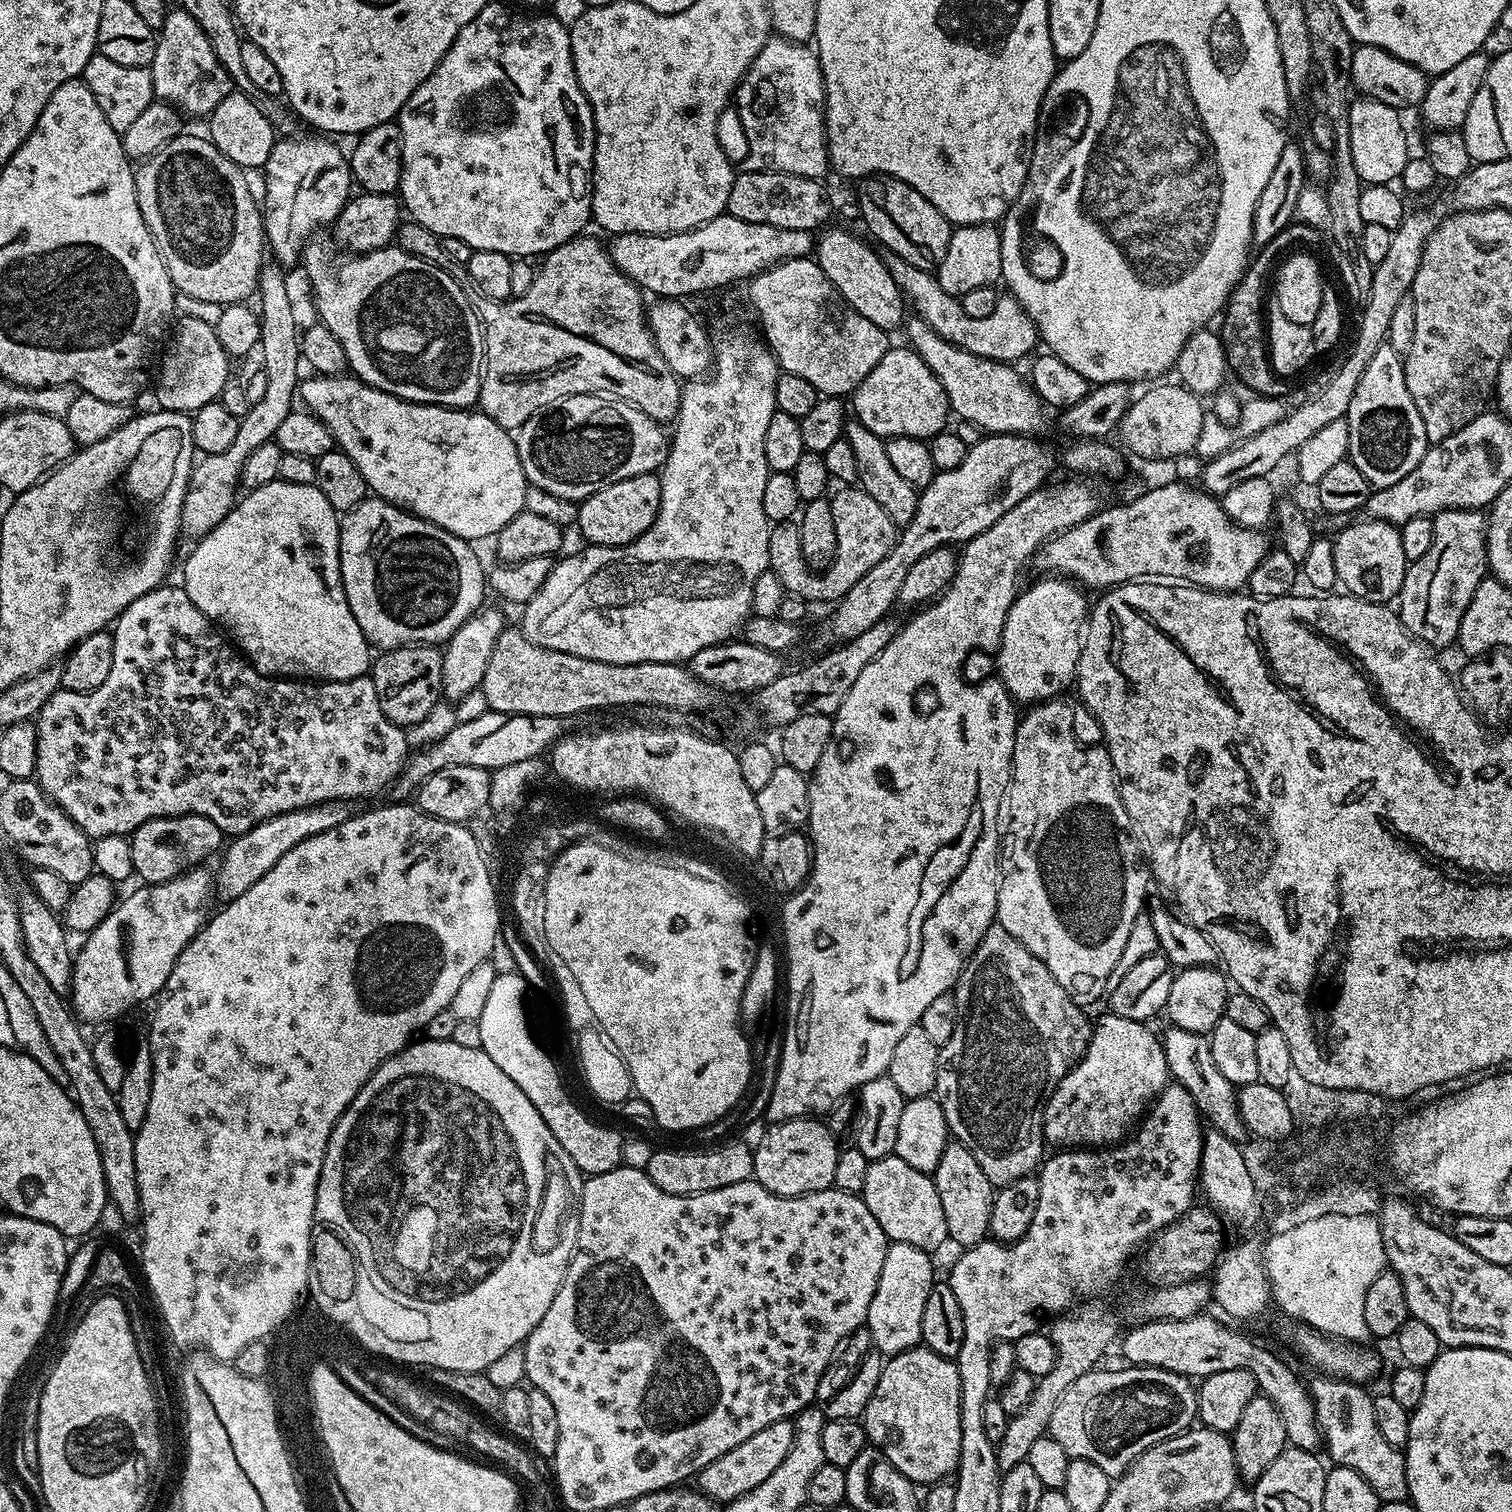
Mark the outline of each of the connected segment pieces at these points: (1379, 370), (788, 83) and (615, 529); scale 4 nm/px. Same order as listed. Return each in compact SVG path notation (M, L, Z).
M1386 342L1378 346L1374 358L1370 358L1370 366L1362 370L1362 378L1358 378L1358 386L1354 386L1354 398L1350 398L1346 419L1347 459L1358 466L1362 474L1366 474L1373 489L1402 482L1402 478L1406 478L1406 474L1410 474L1418 462L1422 462L1430 447L1422 414L1418 414L1418 406L1414 406L1414 398L1410 398L1410 390L1406 390L1401 353Z
M773 35L762 46L762 50L758 50L758 54L754 58L754 62L750 62L750 66L744 72L740 84L736 87L734 93L734 108L736 104L736 112L740 115L740 128L744 131L744 140L748 143L748 153L744 156L745 172L785 172L786 174L798 174L805 176L811 180L823 181L824 175L829 175L830 165L828 163L828 139L826 138L826 130L824 129L824 79L822 78L822 70L820 69L820 60L816 57L815 51L807 43L787 40L785 36Z
M643 472L637 476L622 478L622 482L614 482L579 501L575 527L580 528L589 545L620 548L623 544L637 540L652 525L658 514L661 498L660 478L656 472Z

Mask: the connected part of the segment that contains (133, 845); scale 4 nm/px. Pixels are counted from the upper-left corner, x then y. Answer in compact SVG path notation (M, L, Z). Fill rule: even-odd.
M186 814L185 816L163 816L142 822L130 834L130 858L133 860L133 873L141 876L144 884L164 884L167 880L173 880L175 876L182 876L191 868L203 865L210 856L221 851L225 843L226 834L210 818L198 814Z

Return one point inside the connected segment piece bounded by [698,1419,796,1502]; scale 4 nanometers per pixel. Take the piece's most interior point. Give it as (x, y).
(750, 1463)

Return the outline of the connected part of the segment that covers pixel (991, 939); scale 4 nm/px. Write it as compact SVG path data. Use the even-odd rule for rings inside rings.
M995 922L990 925L984 937L978 942L978 946L965 959L964 968L956 979L954 995L958 1002L958 1026L954 1034L950 1034L950 1042L946 1042L941 1047L934 1095L946 1114L949 1133L959 1143L964 1144L966 1150L974 1154L974 1158L978 1158L978 1166L982 1166L982 1174L986 1174L992 1185L1003 1186L1023 1176L1033 1175L1041 1167L1046 1156L1044 1107L1047 1106L1048 1099L1054 1094L1055 1088L1062 1082L1064 1076L1083 1058L1091 1042L1093 1025L1090 1020L1088 1022L1088 1016L1084 1013L1087 1011L1081 1005L1075 1004L1070 994L1062 990L1062 986L1058 986L1058 978L1054 978L1054 974L1050 974L1050 970L1046 970L1046 966L1042 966L1042 962L1038 962L1038 958L1034 958L1034 954L1030 954L1030 950L1026 950L1026 946L1018 942L1018 938L1014 938L1014 934L1006 934L1004 927Z

